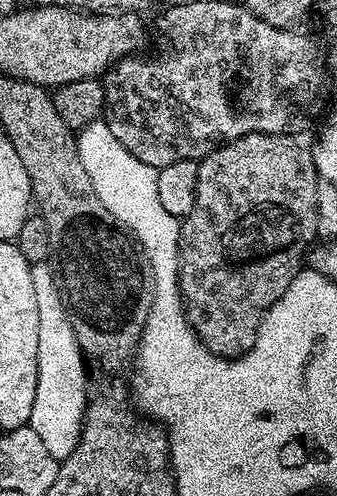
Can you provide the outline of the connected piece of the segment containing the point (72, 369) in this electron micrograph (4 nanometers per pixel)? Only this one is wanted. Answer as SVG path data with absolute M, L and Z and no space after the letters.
M38 265L32 270L32 285L36 289L36 305L40 309L40 349L38 350L38 381L36 383L36 401L32 403L32 417L29 421L29 426L36 433L40 433L40 441L44 441L44 445L47 446L48 451L52 453L54 459L59 461L66 459L70 456L70 452L76 449L78 439L82 435L82 420L86 413L86 404L88 402L88 394L86 395L86 366L88 366L87 360L82 353L82 346L78 344L78 338L74 332L74 327L70 323L70 316L66 310L66 304L64 302L63 292L60 290L59 284L56 282L56 275L53 270L49 271L49 266Z

